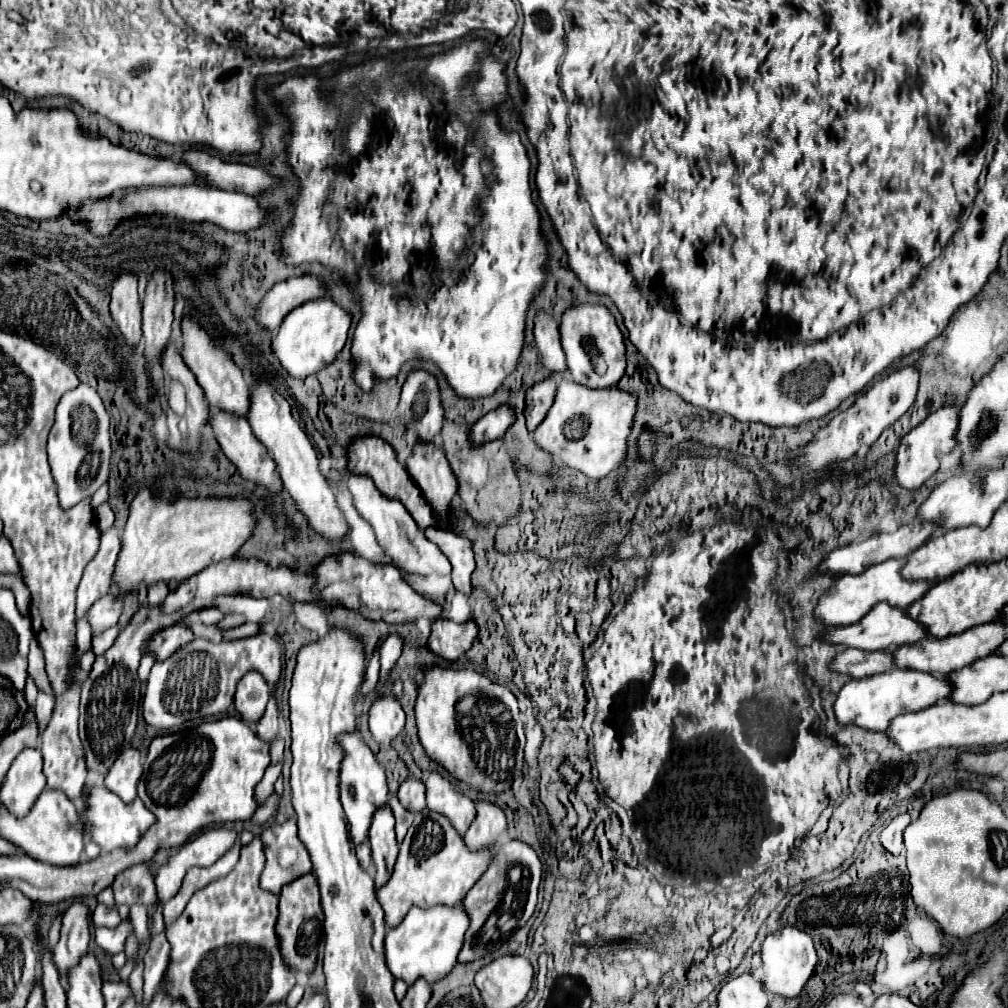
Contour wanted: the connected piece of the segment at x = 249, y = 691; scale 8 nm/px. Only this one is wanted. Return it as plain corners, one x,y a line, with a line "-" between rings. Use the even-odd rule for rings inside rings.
256,671
246,673
238,681
234,705
244,721
256,723
260,719
260,715
264,713
268,699
270,699
270,687
260,673
256,673

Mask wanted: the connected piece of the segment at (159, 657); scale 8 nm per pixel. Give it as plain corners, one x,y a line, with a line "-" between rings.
170,625
166,629
160,629
154,633
154,637
148,641
148,645
144,647
144,653
152,655
156,661
164,661
168,659
174,651
178,651
182,645
192,641
192,631
186,625

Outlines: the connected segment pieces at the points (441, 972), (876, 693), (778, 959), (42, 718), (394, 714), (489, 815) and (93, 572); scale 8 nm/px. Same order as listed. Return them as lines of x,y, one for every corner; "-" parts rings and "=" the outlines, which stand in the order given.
438,905
426,911
420,907
412,907
398,927
388,929
384,939
386,965
394,979
402,979
406,985
414,985
414,981
418,979
436,983
438,979
446,977
456,965
456,957
462,947
468,925
470,919
464,913
462,905
456,907
=
890,669
876,677
850,679
834,701
834,715
840,725
856,725
870,731
882,731
898,713
912,713
926,709
926,705
934,705
944,701
950,695
950,683
946,679
936,679
934,675
912,671
912,669
=
784,927
780,931
768,933
768,937
762,943
760,957
762,957
762,979
760,981
764,985
764,991
776,993
776,995
782,995
788,999
800,995
800,991
804,989
804,985
810,979
814,965
818,961
812,939
796,927
=
38,693
38,699
36,699
36,717
38,717
40,729
46,729
48,721
50,721
50,715
52,715
52,709
54,709
54,699
48,693
=
380,695
370,709
370,733
380,745
392,743
404,731
404,711
394,695
=
478,801
476,803
476,819
470,825
464,843
472,851
482,851
482,849
492,849
500,835
506,831
506,817
504,811
490,801
=
116,527
108,529
100,539
100,549
96,557
86,565
84,577
76,593
76,621
80,621
92,603
110,593
110,575
120,551
120,533

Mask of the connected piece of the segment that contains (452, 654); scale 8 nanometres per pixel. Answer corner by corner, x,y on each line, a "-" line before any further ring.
438,619
432,623
432,633
428,637
426,647
446,661
456,661
462,653
466,653
472,647
474,637
476,637
474,621
458,625
450,619

